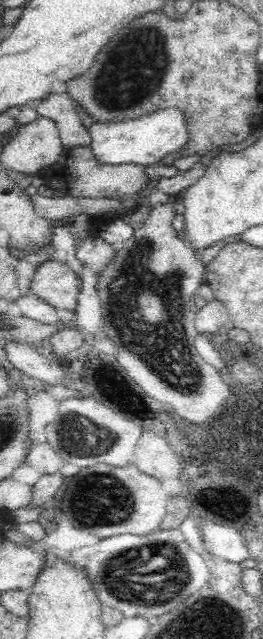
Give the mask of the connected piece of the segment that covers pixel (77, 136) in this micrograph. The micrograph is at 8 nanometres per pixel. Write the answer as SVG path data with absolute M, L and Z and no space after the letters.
M49 93L44 99L30 104L39 116L55 122L60 132L60 141L67 148L71 146L90 146L91 135L88 128L82 126L76 107L69 93Z

